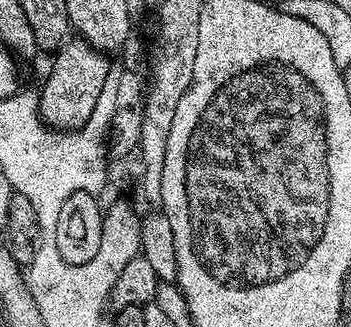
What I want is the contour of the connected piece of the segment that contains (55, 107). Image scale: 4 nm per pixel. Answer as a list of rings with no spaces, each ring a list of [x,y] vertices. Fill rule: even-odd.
[[[78,37],[64,42],[54,52],[53,58],[55,60],[43,83],[43,91],[38,92],[39,115],[48,127],[60,133],[77,131],[87,124],[89,117],[95,115],[97,97],[101,97],[101,89],[105,89],[105,77],[109,77],[113,65],[107,61],[108,56],[104,52]]]

